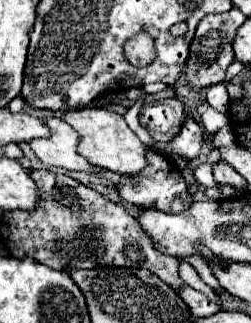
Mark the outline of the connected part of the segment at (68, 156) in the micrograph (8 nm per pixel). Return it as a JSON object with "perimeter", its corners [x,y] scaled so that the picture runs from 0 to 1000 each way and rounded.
{"perimeter":[[[203,362],[179,368],[187,393],[203,393],[203,424],[124,437],[124,461],[179,511],[251,517],[275,529],[363,529],[371,511],[307,474],[315,418],[283,399],[251,368]]]}

